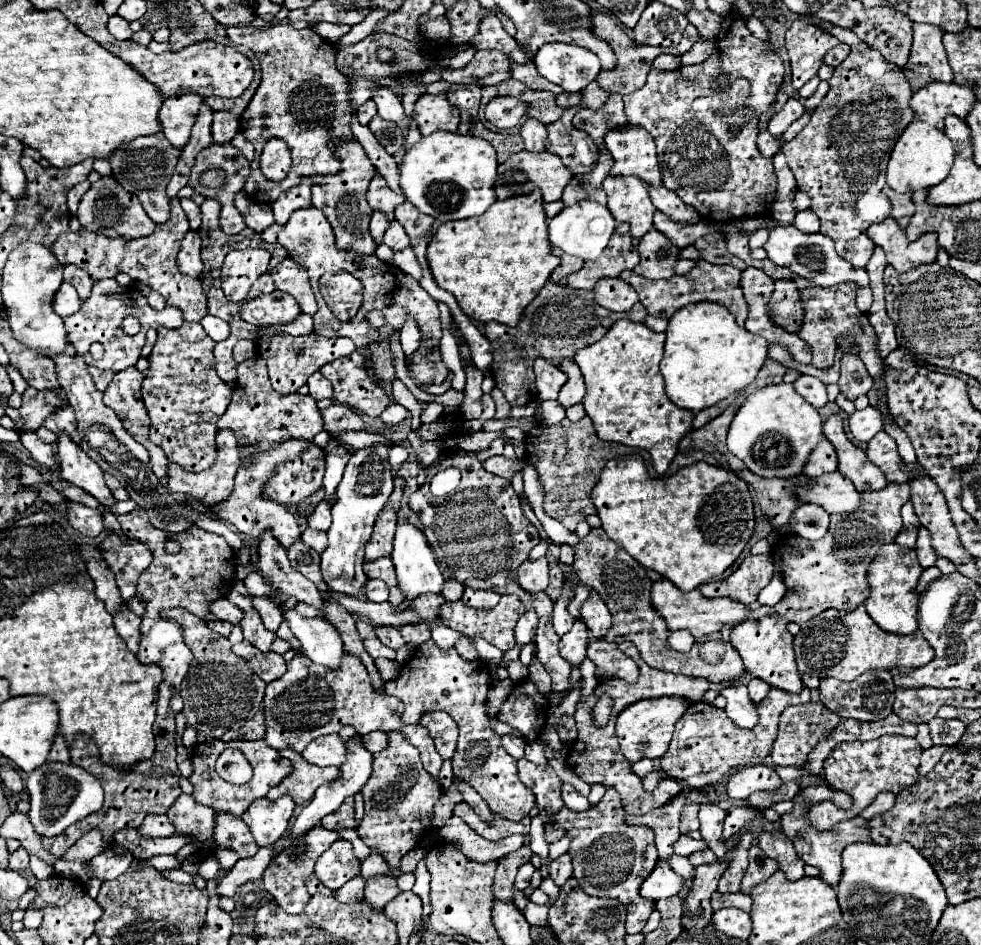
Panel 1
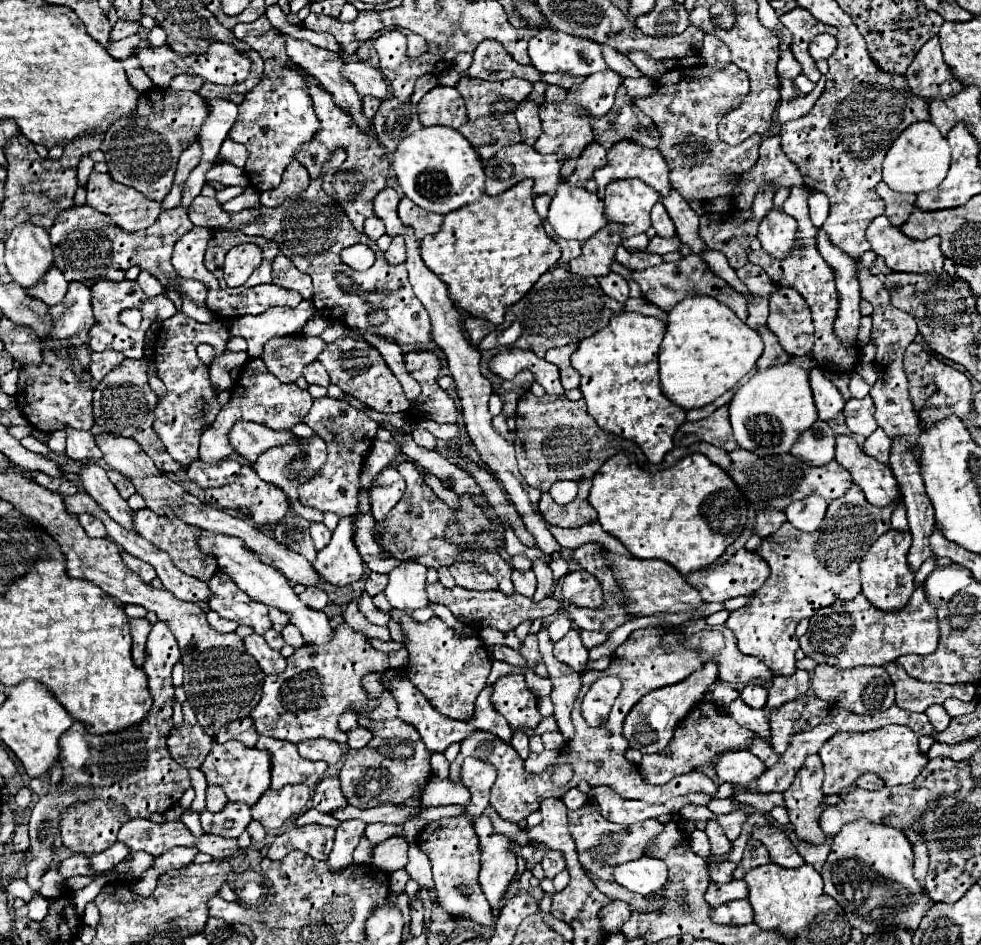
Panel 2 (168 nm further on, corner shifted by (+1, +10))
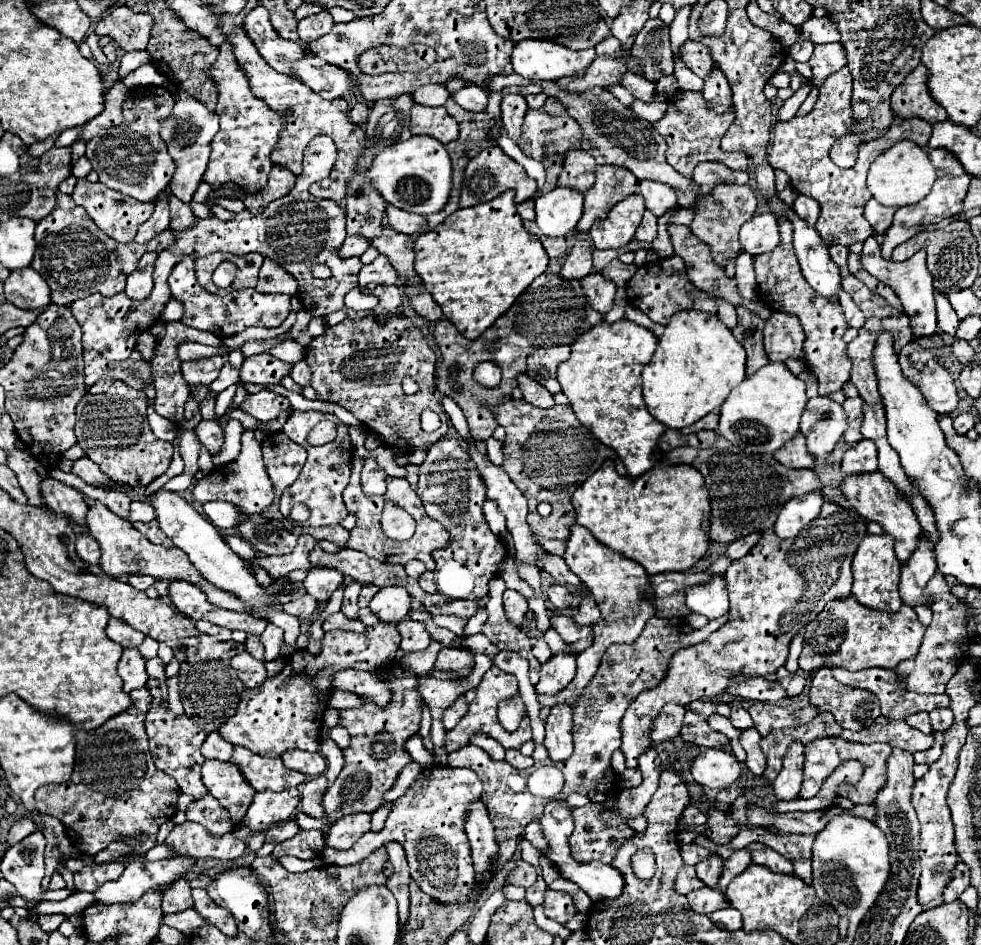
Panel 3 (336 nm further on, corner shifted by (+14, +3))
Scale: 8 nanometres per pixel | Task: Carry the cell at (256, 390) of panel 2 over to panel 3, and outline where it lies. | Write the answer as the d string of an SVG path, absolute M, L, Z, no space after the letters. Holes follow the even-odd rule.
M271 391L247 395L247 399L241 403L241 409L259 421L271 421L287 407L289 407L289 401L277 393L271 393Z

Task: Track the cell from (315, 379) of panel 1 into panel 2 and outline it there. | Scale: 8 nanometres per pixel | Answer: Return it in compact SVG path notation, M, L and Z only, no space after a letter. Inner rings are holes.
M316 360L312 364L306 366L306 372L304 372L304 378L308 380L308 384L318 384L318 386L330 386L330 378L328 378L328 372L326 368Z

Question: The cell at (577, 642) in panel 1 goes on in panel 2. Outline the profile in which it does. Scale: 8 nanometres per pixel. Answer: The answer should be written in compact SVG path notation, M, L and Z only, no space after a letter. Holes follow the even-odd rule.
M572 628L562 640L558 640L558 644L554 644L554 656L576 672L582 672L588 662L588 650L584 648L576 628Z

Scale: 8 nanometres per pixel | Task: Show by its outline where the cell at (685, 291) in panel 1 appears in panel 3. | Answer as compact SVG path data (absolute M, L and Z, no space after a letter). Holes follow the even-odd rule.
M673 255L669 259L659 259L653 263L647 263L637 269L633 279L627 283L627 299L629 303L643 311L651 321L659 325L667 325L671 315L675 315L681 309L695 309L695 311L705 311L715 315L723 325L733 329L737 325L737 315L735 315L735 305L731 305L725 299L719 299L715 295L709 295L705 291L699 291L687 277L685 273L685 261L679 255Z

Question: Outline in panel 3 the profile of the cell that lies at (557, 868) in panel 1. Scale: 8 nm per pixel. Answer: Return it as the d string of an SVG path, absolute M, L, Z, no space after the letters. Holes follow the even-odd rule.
M517 861L515 869L507 875L505 883L517 885L517 887L525 887L525 889L527 889L527 887L531 887L531 885L535 883L535 879L537 879L535 869L533 869L529 863L525 863L525 861Z

